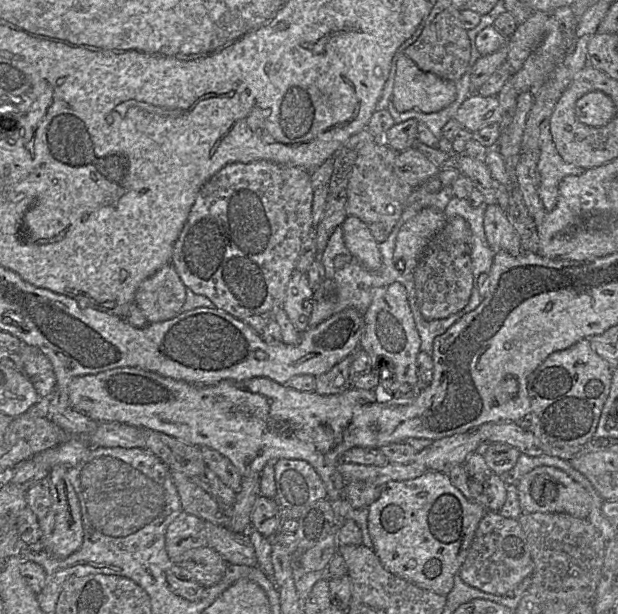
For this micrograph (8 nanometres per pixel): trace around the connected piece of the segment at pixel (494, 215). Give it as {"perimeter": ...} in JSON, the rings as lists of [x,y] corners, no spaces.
{"perimeter":[[[498,204],[486,205],[484,230],[487,242],[495,253],[506,251],[513,256],[522,252],[519,237],[510,223],[506,211]]]}

